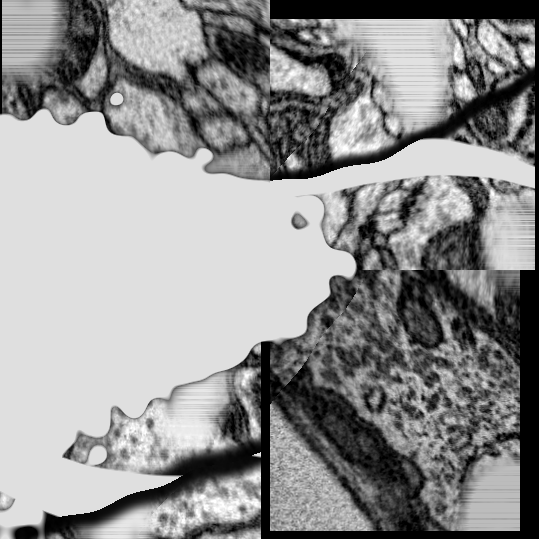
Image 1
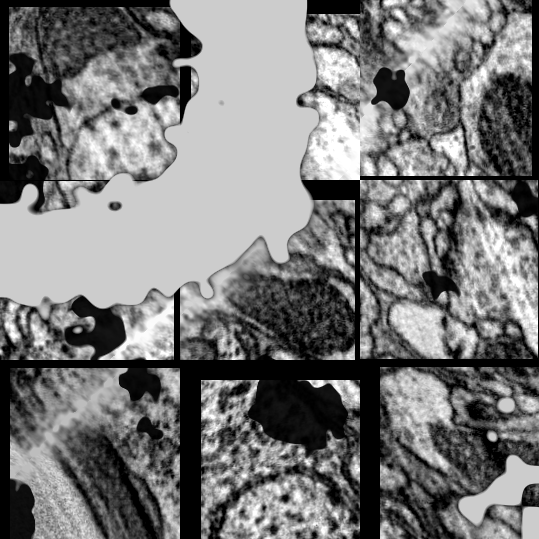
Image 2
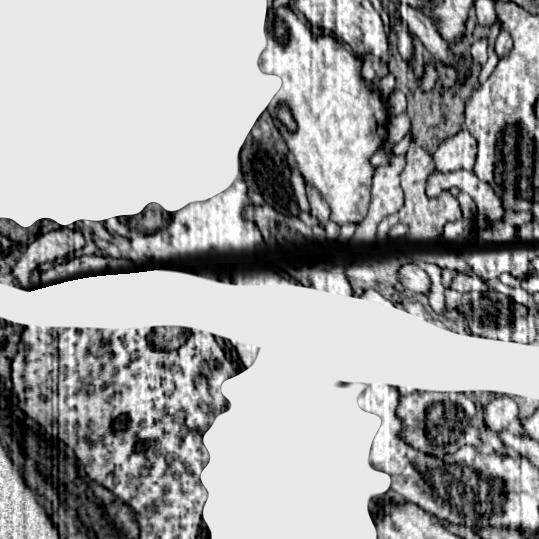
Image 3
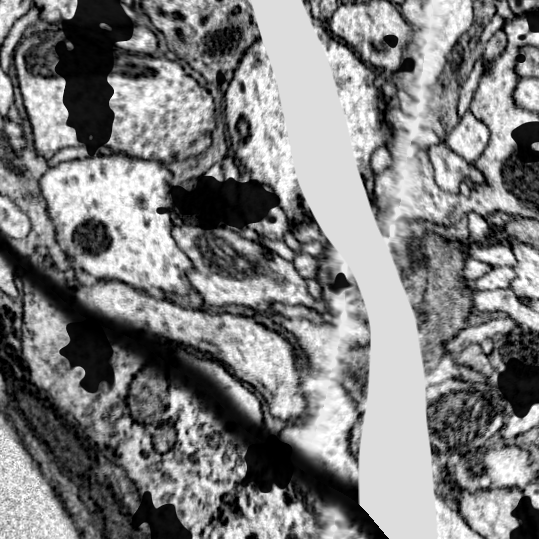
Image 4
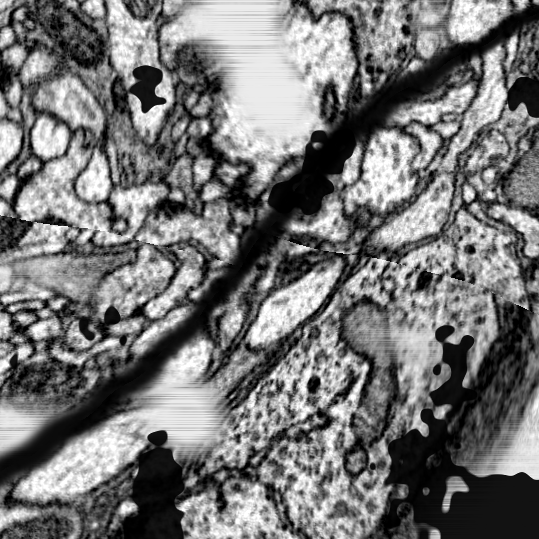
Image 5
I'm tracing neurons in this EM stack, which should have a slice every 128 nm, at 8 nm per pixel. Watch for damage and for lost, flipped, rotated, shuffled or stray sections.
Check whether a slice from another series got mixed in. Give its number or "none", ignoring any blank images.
none

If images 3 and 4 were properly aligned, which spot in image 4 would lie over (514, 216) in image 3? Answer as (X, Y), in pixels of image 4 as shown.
(527, 214)

